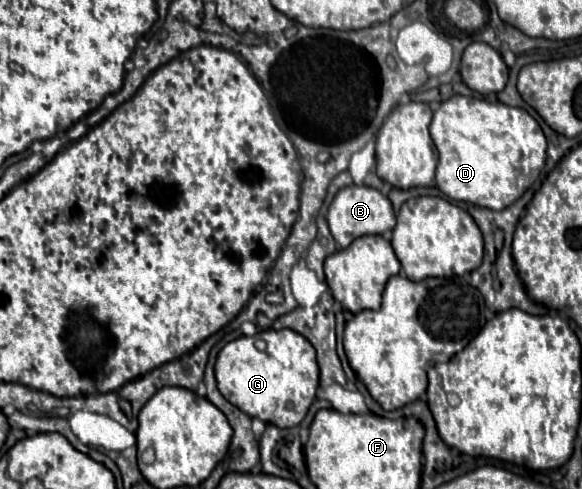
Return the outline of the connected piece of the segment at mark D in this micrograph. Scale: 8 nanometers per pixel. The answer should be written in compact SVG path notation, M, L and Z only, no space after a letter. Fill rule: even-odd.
M451 96L435 110L431 138L439 150L435 186L457 202L503 210L519 200L539 178L547 160L547 140L523 110L475 96Z

